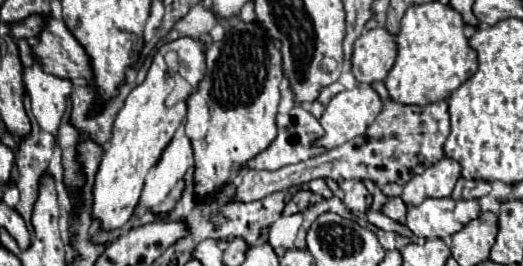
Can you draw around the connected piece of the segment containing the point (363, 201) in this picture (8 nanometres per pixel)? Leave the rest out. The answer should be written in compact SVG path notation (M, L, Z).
M344 180L340 184L344 192L344 204L352 212L366 212L370 206L370 192L366 190L362 180Z

